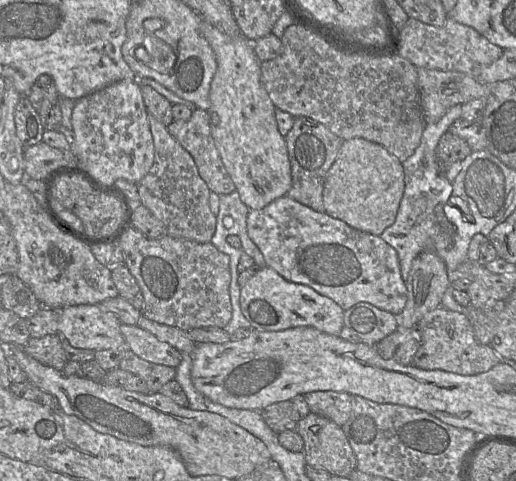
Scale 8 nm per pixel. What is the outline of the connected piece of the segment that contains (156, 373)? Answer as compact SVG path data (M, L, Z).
M124 349L119 367L143 379L150 387L149 394L157 393L167 382L175 379L176 368L148 362L129 349Z

